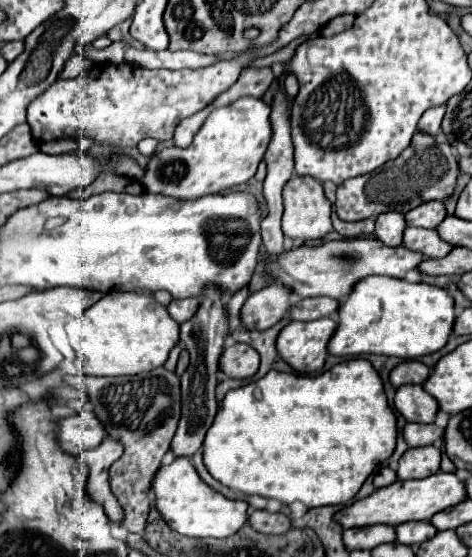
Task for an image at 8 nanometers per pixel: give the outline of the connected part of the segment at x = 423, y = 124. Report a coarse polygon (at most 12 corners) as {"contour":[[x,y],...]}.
{"contour":[[445,105],[421,115],[417,131],[437,135]]}

